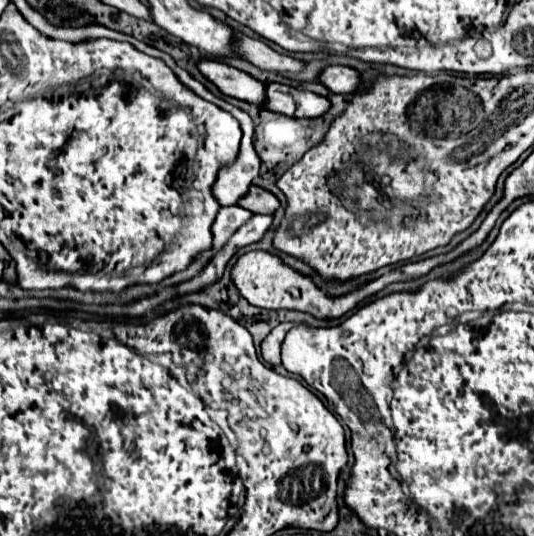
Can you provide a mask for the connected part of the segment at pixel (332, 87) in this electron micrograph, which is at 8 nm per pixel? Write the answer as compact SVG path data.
M329 65L317 75L317 81L333 93L353 93L359 85L359 73L351 67Z

